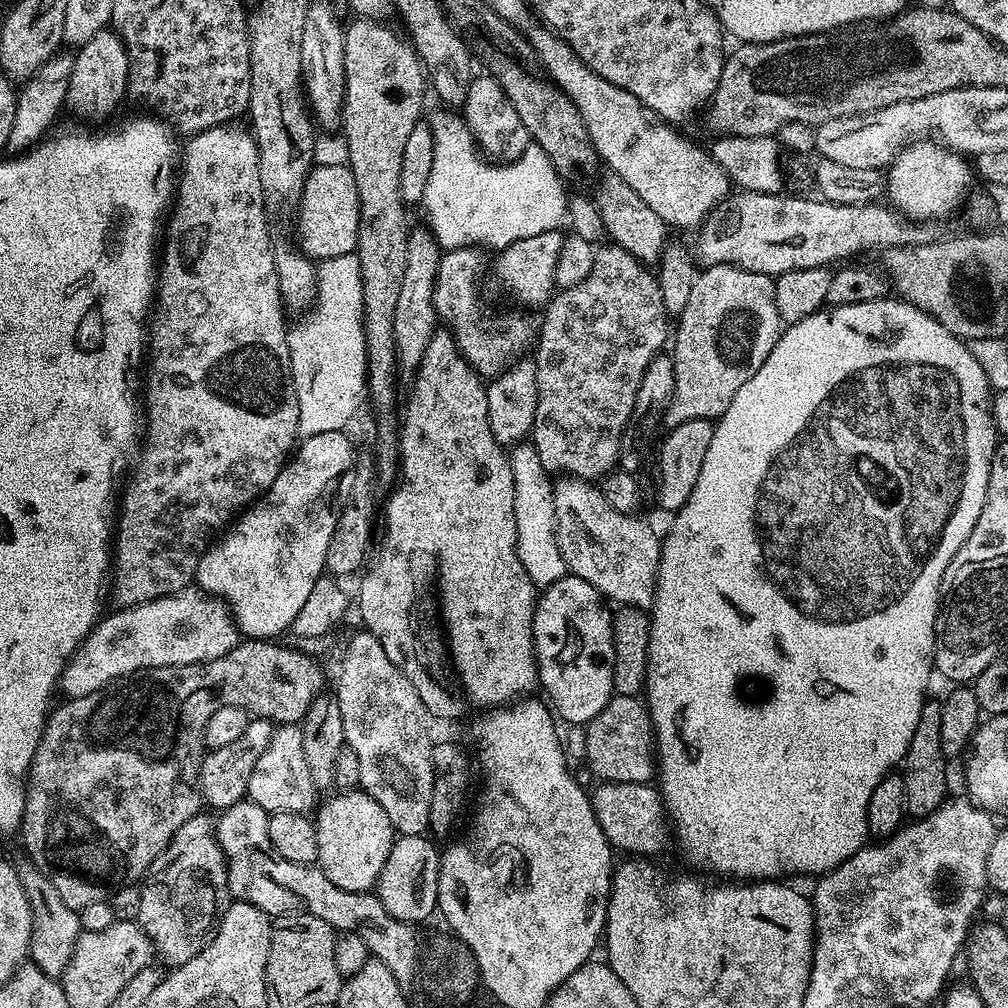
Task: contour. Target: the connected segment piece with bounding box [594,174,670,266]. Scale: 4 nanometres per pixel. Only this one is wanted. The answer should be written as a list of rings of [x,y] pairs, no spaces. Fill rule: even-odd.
[[[608,174],[601,182],[600,189],[594,193],[597,210],[601,212],[602,222],[607,232],[607,239],[613,245],[624,248],[635,260],[645,266],[652,266],[660,259],[666,245],[669,243],[670,229],[630,185],[622,182],[622,178]],[[612,239],[612,240],[611,240]]]

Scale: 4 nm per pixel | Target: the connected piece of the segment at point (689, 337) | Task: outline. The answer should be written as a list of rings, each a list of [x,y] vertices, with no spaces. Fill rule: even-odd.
[[[713,264],[697,275],[694,291],[686,302],[686,310],[678,318],[680,326],[677,330],[675,327],[674,339],[670,344],[674,362],[674,394],[666,417],[669,425],[687,420],[715,421],[724,415],[730,402],[734,402],[734,394],[738,394],[738,390],[742,390],[742,386],[746,386],[754,374],[758,374],[782,331],[778,306],[774,302],[775,285],[775,279],[771,276],[734,268],[731,264]]]

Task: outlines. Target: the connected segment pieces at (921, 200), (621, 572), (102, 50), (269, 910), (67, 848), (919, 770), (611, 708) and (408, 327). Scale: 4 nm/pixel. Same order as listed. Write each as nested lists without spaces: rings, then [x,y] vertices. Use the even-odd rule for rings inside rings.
[[[916,142],[900,151],[886,172],[886,200],[901,216],[921,222],[939,221],[939,216],[948,216],[960,204],[964,195],[969,195],[968,187],[974,181],[974,172],[969,161],[959,152],[951,152],[932,142]]]
[[[560,478],[553,487],[554,518],[556,536],[565,559],[567,571],[573,576],[590,582],[602,593],[605,600],[626,608],[651,609],[656,593],[656,579],[660,565],[661,533],[656,533],[646,521],[637,515],[618,514],[610,502],[606,502],[603,491],[593,483],[575,478]]]
[[[105,30],[94,34],[90,42],[79,45],[74,52],[74,70],[66,101],[67,111],[84,120],[104,120],[128,92],[128,55],[119,32]]]
[[[247,798],[239,800],[234,806],[223,809],[215,821],[216,840],[220,843],[220,849],[224,855],[224,862],[228,866],[228,894],[233,901],[241,900],[247,904],[258,906],[269,916],[278,917],[285,914],[299,914],[306,911],[311,916],[322,918],[336,932],[353,932],[366,942],[369,953],[375,959],[380,960],[386,966],[390,966],[390,974],[398,978],[402,986],[408,986],[412,980],[412,975],[416,972],[416,967],[420,964],[420,936],[417,925],[407,924],[398,918],[394,918],[382,906],[382,902],[372,892],[351,892],[342,890],[326,878],[324,871],[319,866],[309,866],[298,862],[286,862],[278,850],[270,842],[270,826],[268,825],[269,813],[262,810],[253,800]]]
[[[251,638],[241,639],[234,650],[230,650],[230,654],[226,654],[222,658],[214,658],[207,660],[204,664],[191,664],[190,666],[182,666],[181,668],[150,668],[142,672],[137,672],[135,676],[126,676],[123,680],[113,680],[112,683],[106,685],[102,690],[94,690],[94,694],[86,694],[82,698],[74,698],[73,700],[65,699],[64,704],[60,704],[51,709],[47,722],[44,723],[44,733],[38,742],[38,748],[34,750],[32,764],[28,767],[28,779],[24,790],[24,818],[22,821],[22,833],[24,832],[24,848],[28,851],[27,859],[38,869],[44,877],[50,882],[50,886],[54,886],[54,890],[58,890],[62,902],[66,902],[66,906],[77,910],[87,906],[88,902],[97,898],[107,897],[109,894],[116,892],[119,888],[125,888],[131,884],[139,885],[144,877],[148,875],[150,866],[154,862],[154,858],[158,858],[158,854],[162,854],[162,850],[166,850],[168,843],[174,838],[174,834],[178,834],[178,826],[182,826],[182,822],[190,822],[190,818],[194,818],[201,811],[202,797],[200,794],[200,762],[206,755],[204,746],[204,731],[206,730],[206,722],[210,722],[210,714],[214,714],[214,710],[218,710],[221,706],[238,706],[242,710],[246,710],[253,717],[261,720],[270,720],[273,725],[282,724],[300,724],[304,719],[304,715],[310,710],[312,704],[316,701],[317,696],[325,691],[324,688],[324,672],[319,668],[317,661],[305,653],[300,653],[296,649],[290,649],[284,642],[273,642],[272,640],[253,640]]]
[[[925,699],[922,710],[918,714],[918,726],[914,726],[914,738],[910,738],[910,746],[902,761],[904,806],[907,815],[912,818],[929,816],[934,810],[940,808],[949,795],[949,761],[942,750],[942,710],[940,705],[939,699]]]
[[[613,694],[610,702],[586,725],[586,754],[588,768],[600,782],[634,782],[646,784],[658,768],[656,734],[645,701],[634,696]]]
[[[421,230],[420,233],[409,235],[408,238],[408,269],[406,274],[402,278],[402,290],[398,294],[398,307],[394,310],[394,342],[396,343],[396,358],[401,369],[408,368],[408,370],[414,370],[422,362],[422,354],[426,354],[426,346],[430,346],[430,338],[438,331],[438,317],[436,315],[436,307],[432,299],[434,298],[434,286],[436,285],[436,271],[440,265],[440,258],[442,255],[442,249],[439,244],[436,243],[436,237],[427,230]]]

